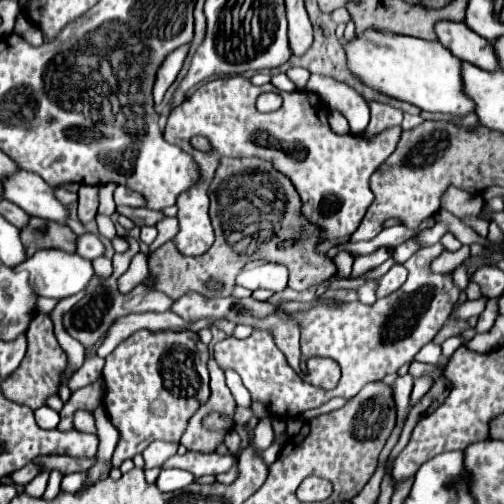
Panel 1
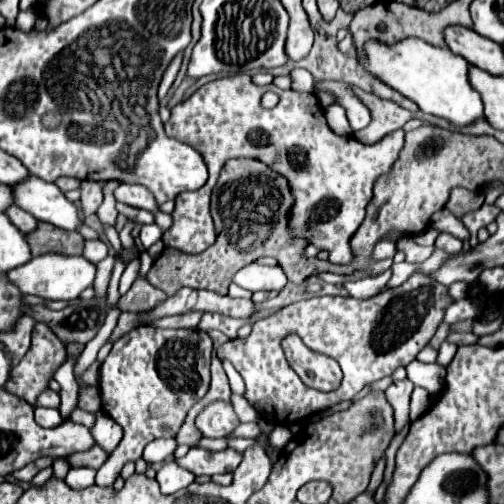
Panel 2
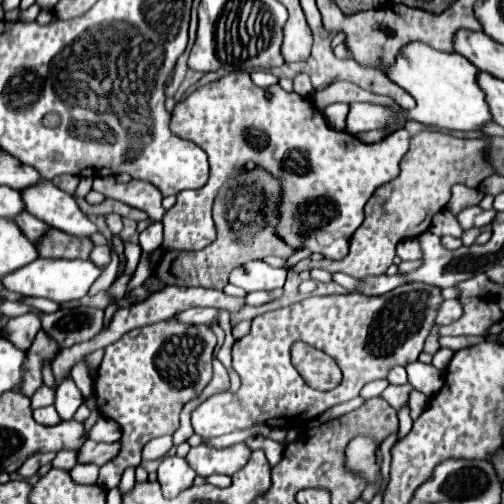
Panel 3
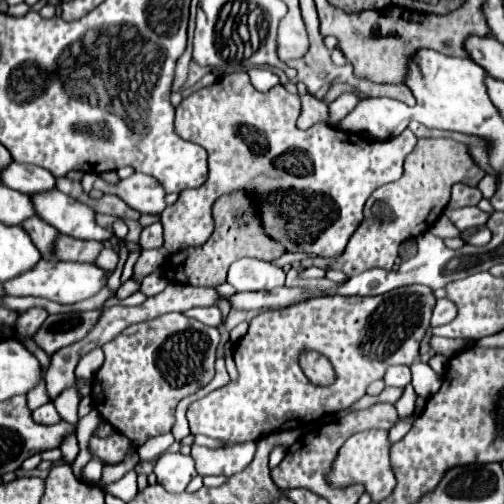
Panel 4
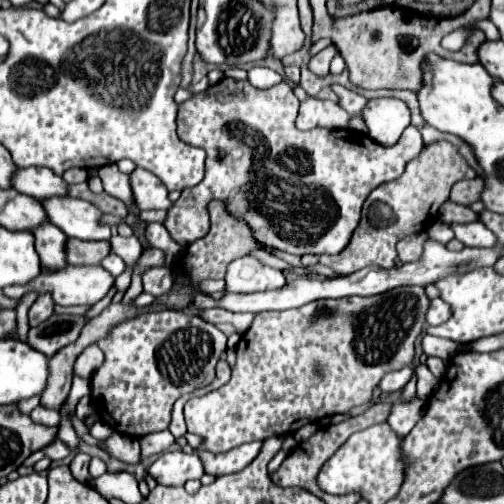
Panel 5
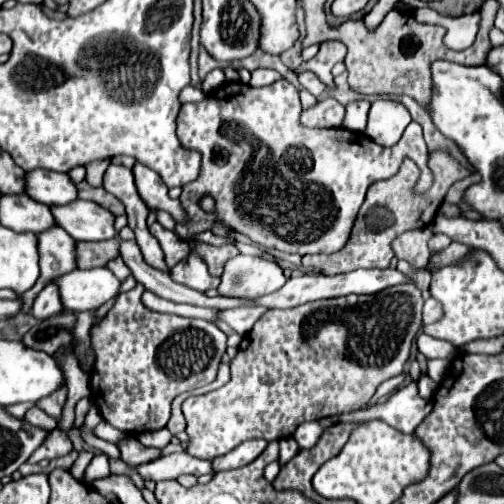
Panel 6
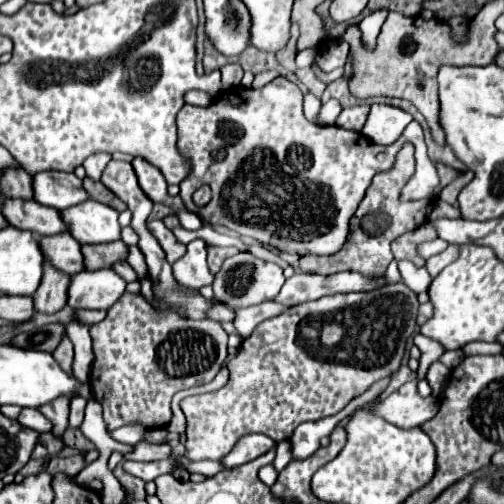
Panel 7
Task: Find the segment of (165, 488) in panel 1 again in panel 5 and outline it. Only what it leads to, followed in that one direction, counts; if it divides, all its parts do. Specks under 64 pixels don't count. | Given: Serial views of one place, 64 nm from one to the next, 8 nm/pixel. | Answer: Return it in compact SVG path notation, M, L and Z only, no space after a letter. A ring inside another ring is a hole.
M164 452L146 468L146 474L164 486L184 486L186 480L204 476L204 464L194 452Z

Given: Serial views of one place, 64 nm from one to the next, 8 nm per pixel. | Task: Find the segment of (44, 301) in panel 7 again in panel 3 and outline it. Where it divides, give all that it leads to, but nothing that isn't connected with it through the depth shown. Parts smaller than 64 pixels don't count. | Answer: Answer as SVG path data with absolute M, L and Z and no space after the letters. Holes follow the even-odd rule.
M28 312L24 316L12 318L6 328L6 338L16 344L22 350L28 350L32 346L32 340L40 332L40 312Z

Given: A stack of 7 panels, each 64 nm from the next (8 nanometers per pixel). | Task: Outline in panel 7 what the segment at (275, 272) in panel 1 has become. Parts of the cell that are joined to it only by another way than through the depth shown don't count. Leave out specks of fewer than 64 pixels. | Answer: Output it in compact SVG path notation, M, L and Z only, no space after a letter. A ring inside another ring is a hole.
M238 252L236 256L230 256L228 260L224 260L220 272L214 276L212 290L214 290L216 302L226 304L228 308L236 310L236 308L248 308L254 304L262 304L266 300L274 300L282 284L284 284L284 274L278 264L260 260L252 256L250 252Z

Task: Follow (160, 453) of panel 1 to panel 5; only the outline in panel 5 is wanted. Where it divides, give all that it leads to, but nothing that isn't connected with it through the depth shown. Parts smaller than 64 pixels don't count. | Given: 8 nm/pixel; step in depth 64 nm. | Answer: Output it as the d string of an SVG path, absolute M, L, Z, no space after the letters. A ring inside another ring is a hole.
M162 430L162 432L152 432L146 436L140 436L140 446L142 446L142 454L144 458L160 454L164 450L170 448L170 444L174 444L174 436L170 434L170 430Z

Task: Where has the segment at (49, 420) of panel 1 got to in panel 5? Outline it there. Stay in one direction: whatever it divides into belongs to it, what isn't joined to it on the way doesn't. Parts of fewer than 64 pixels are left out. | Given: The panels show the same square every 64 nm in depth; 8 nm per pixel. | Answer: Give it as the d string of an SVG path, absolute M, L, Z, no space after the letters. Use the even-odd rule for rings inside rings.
M34 408L30 412L30 418L36 422L36 424L44 424L44 426L58 426L60 422L60 412L54 412L54 410L48 410L48 408Z

